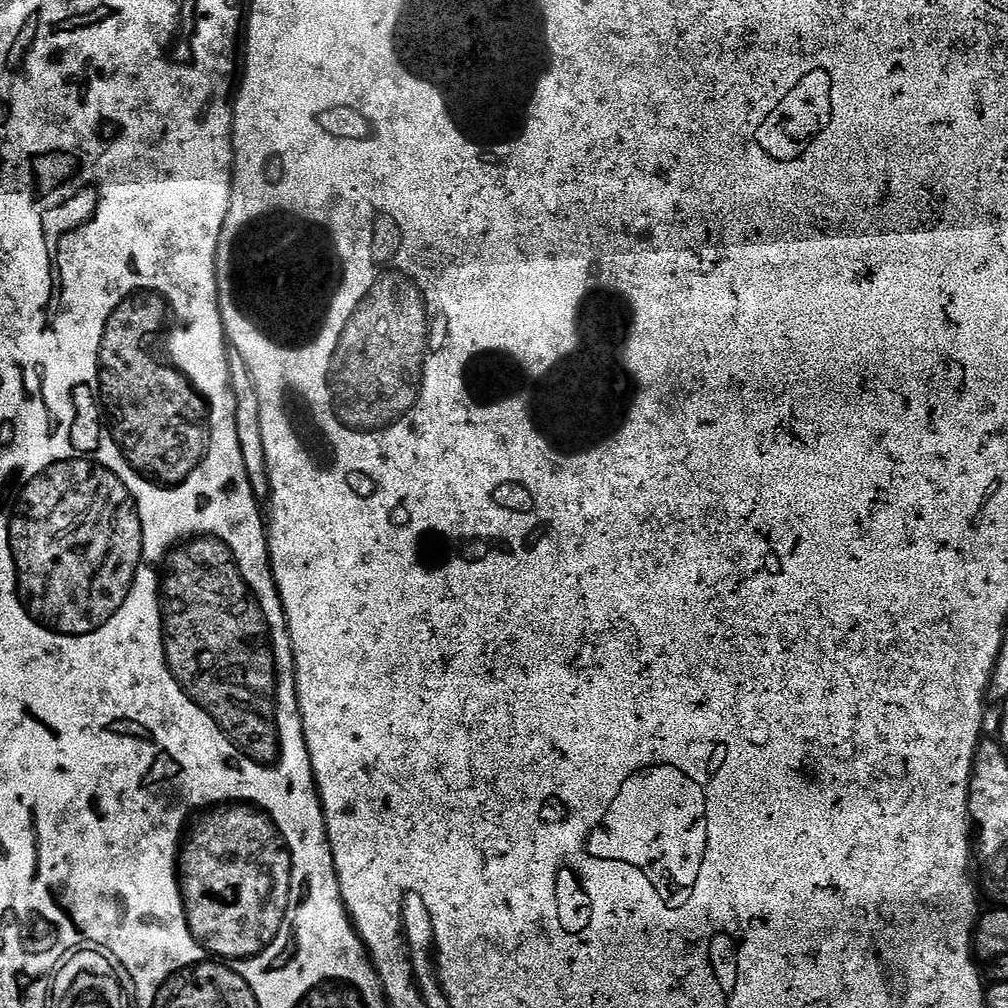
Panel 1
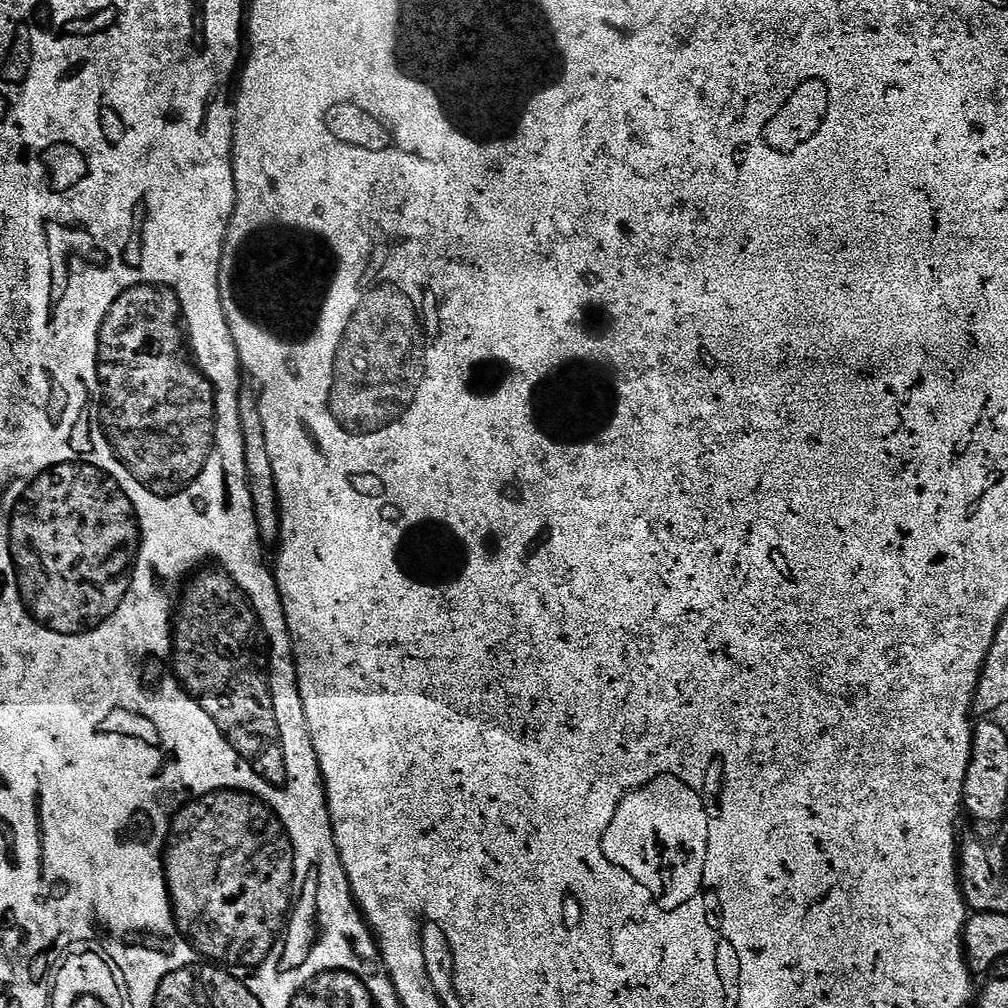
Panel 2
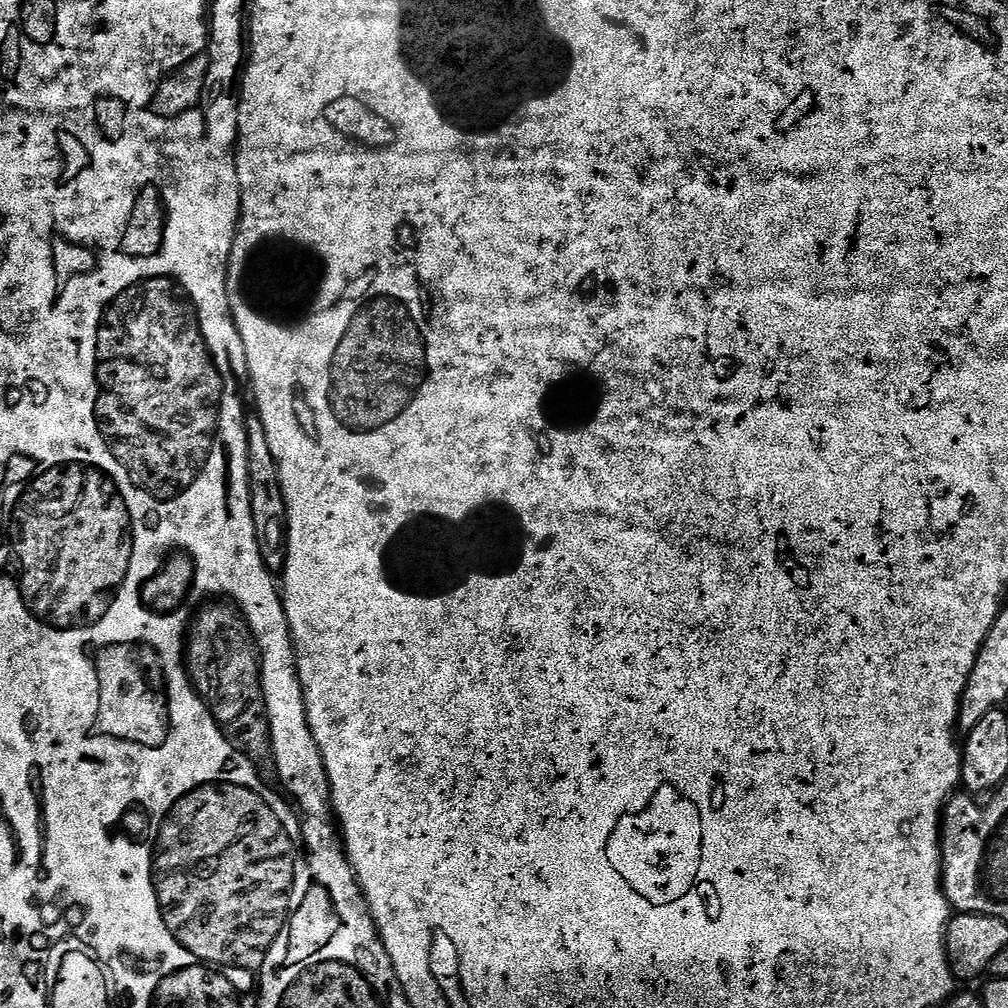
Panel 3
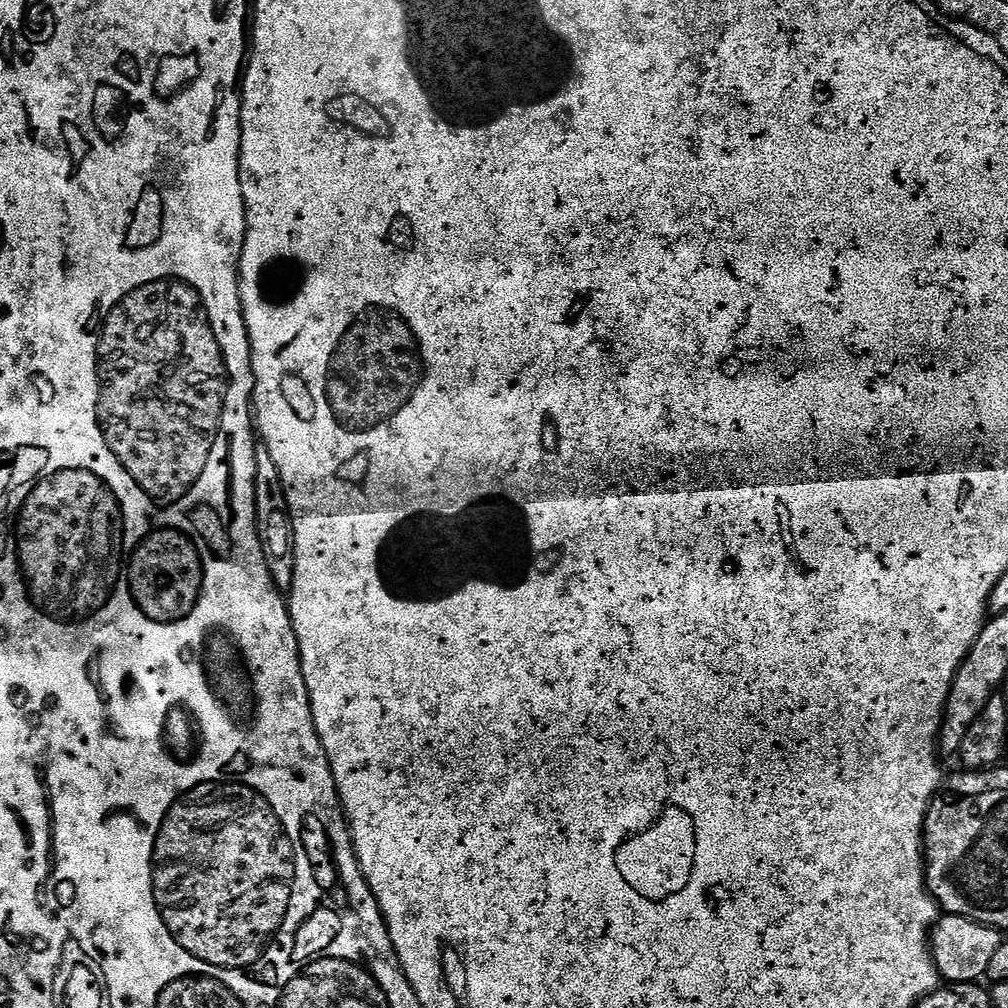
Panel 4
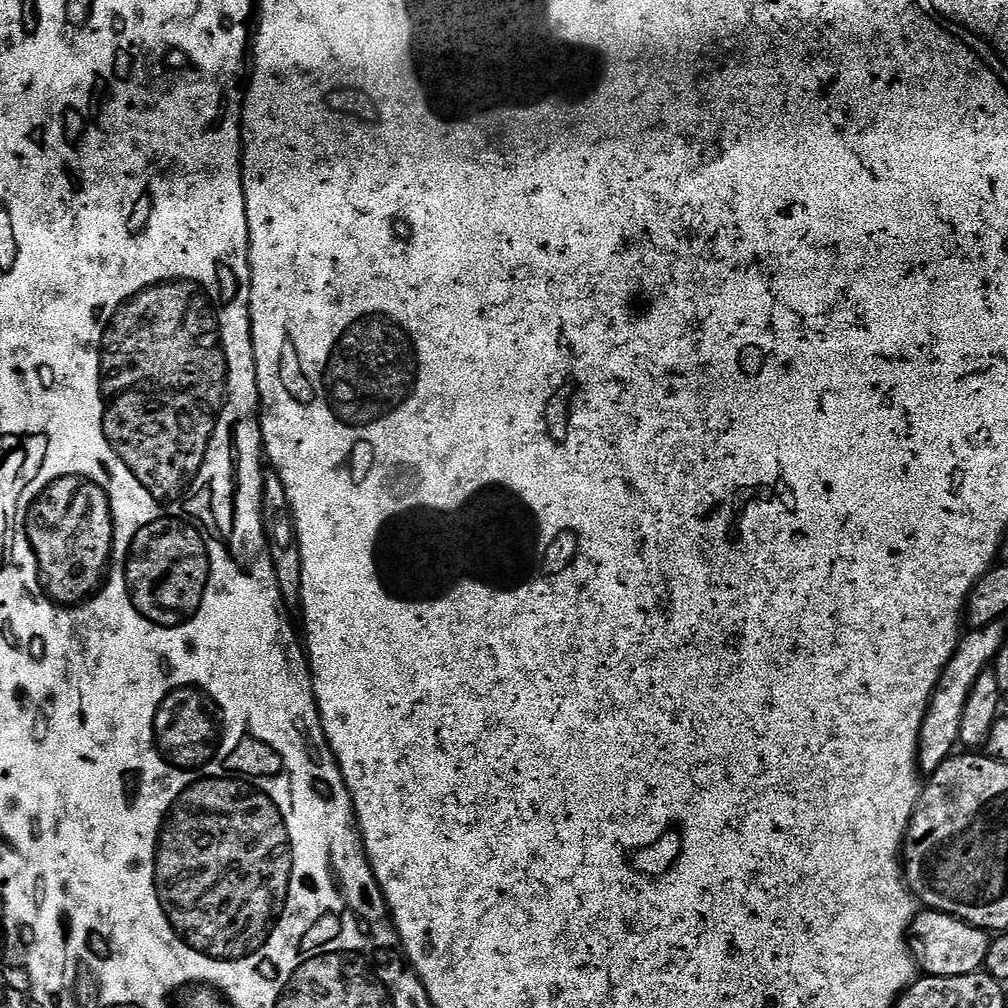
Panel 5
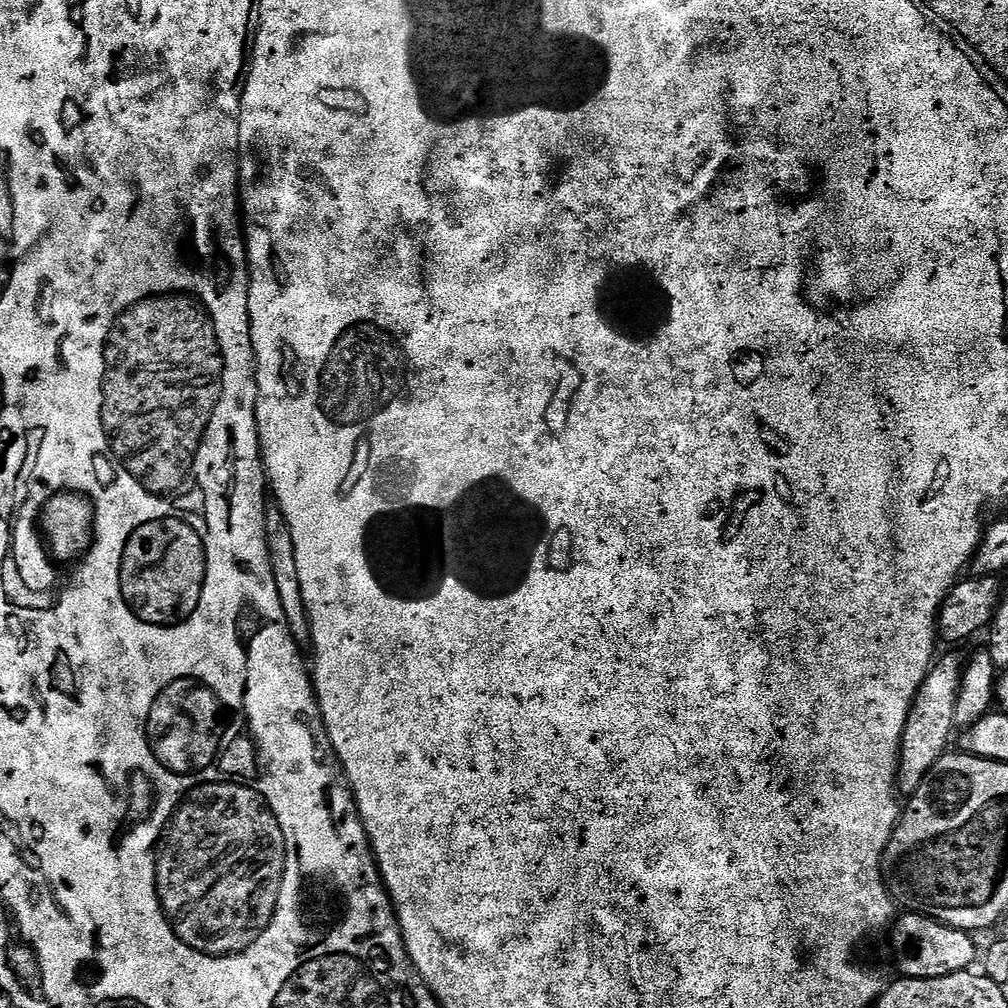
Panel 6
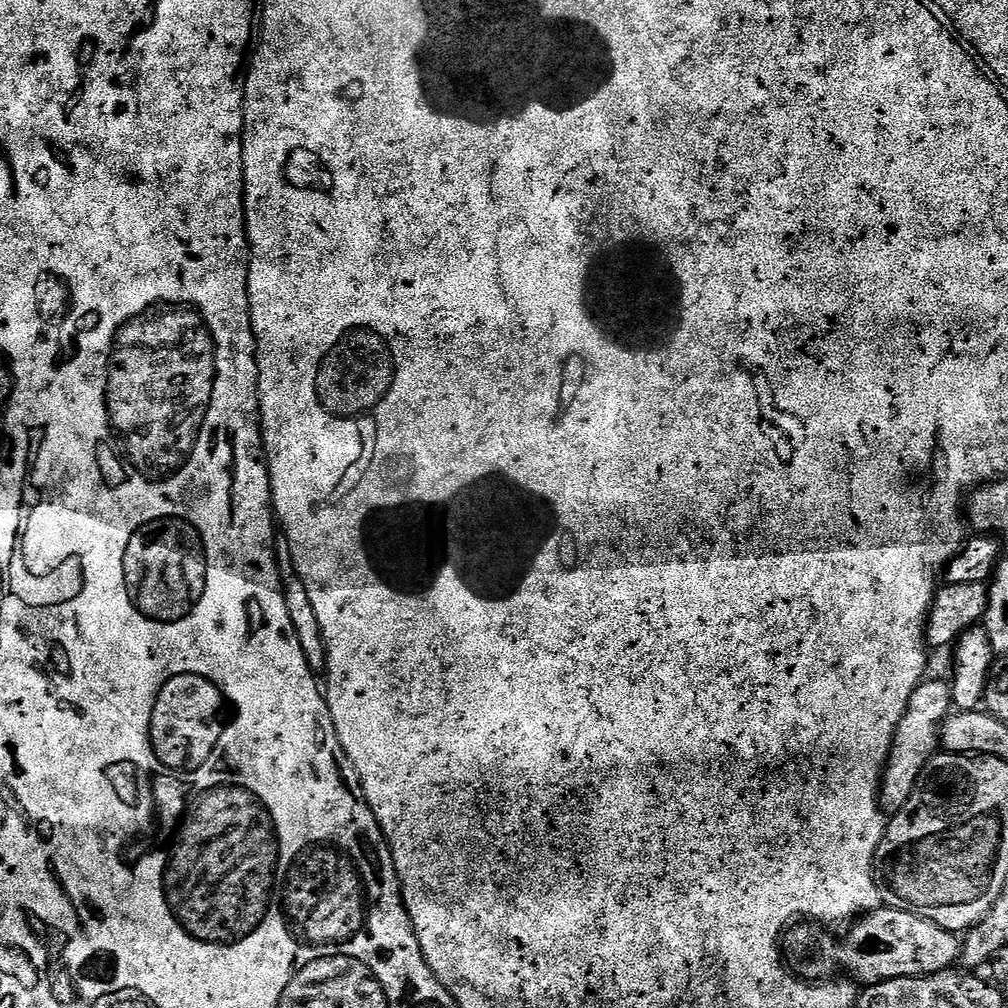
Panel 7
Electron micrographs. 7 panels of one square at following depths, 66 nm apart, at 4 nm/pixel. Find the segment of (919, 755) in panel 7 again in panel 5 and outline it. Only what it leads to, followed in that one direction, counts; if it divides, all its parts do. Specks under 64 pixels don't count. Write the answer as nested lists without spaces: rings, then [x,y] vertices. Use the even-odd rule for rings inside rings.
[[[1003,623],[987,624],[985,628],[973,628],[961,639],[956,647],[956,653],[944,667],[944,673],[936,684],[932,700],[928,704],[928,712],[924,715],[924,725],[920,731],[920,770],[921,773],[931,774],[946,762],[948,757],[957,751],[960,744],[960,727],[962,712],[966,710],[966,702],[984,672],[993,667],[996,655],[1006,642]]]

